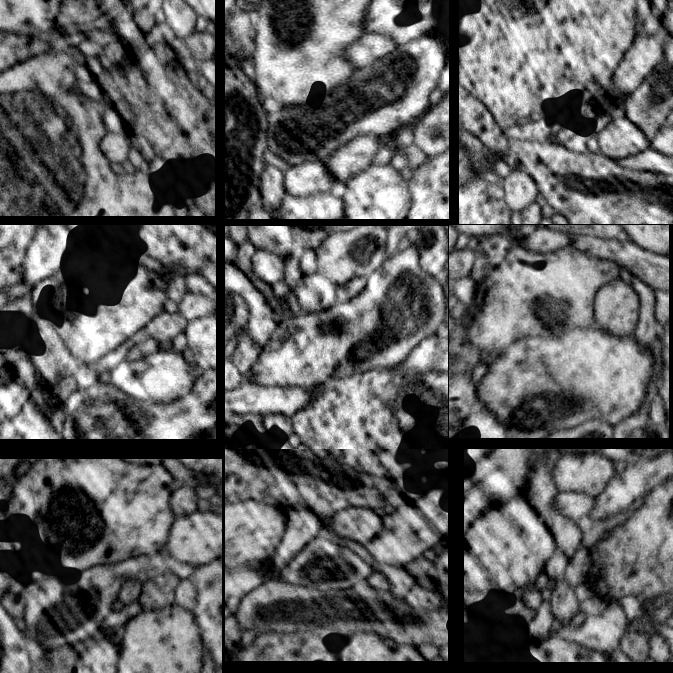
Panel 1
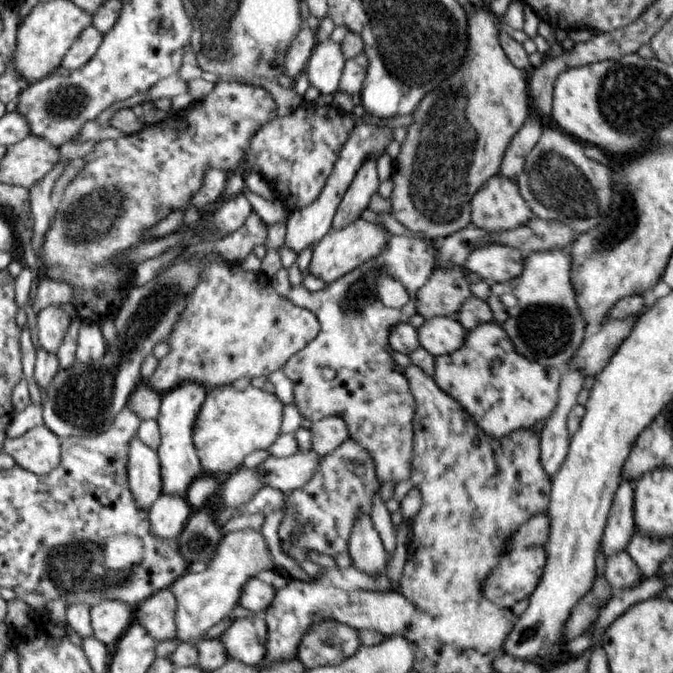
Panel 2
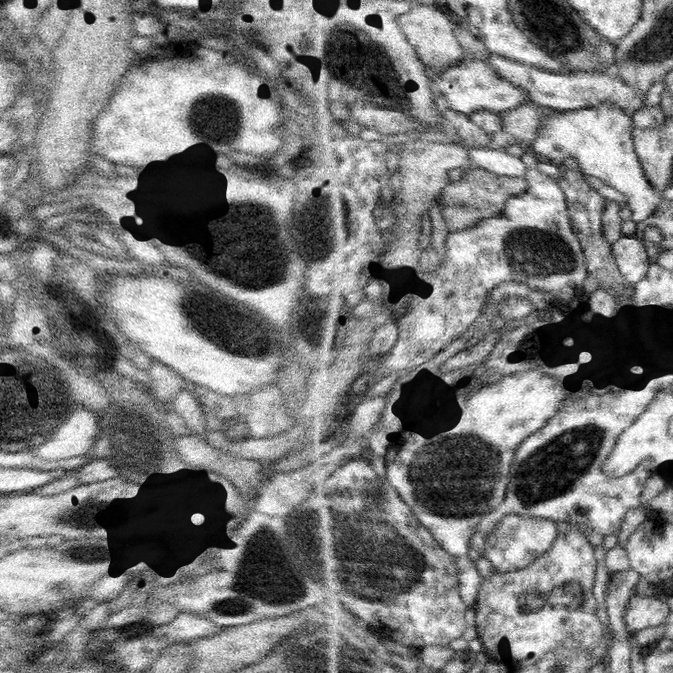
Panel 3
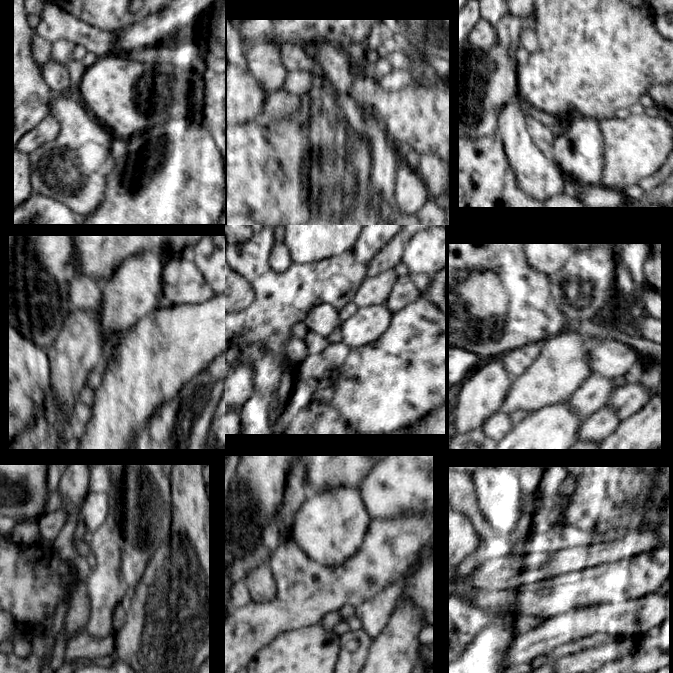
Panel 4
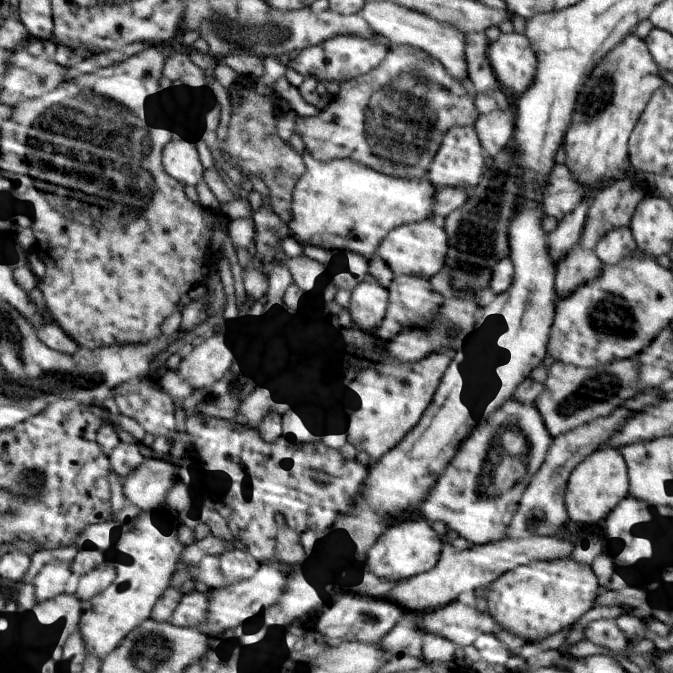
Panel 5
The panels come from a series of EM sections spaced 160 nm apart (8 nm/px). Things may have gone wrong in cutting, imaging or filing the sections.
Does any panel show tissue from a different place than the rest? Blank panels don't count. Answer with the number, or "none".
3

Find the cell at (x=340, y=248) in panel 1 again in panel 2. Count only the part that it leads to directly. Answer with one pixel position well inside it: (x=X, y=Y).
(x=496, y=264)

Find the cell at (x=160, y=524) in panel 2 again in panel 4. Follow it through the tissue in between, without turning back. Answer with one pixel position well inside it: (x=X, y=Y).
(x=546, y=252)

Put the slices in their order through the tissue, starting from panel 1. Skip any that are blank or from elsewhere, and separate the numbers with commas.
1, 5, 4, 2

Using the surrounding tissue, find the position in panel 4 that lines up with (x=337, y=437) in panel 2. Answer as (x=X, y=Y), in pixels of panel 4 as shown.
(x=239, y=409)

